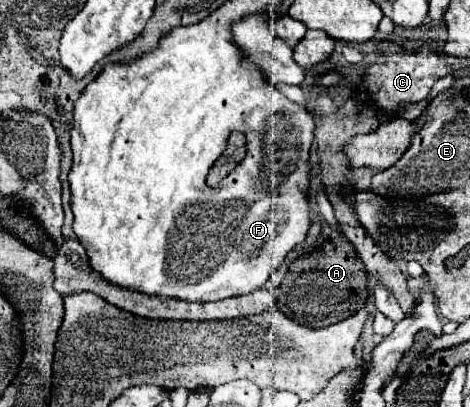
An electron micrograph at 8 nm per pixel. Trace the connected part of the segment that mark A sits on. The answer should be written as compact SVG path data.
M327 222L321 224L321 232L325 238L321 250L317 250L317 254L313 252L311 256L307 254L291 262L289 272L295 274L291 286L279 286L275 290L277 310L307 328L325 328L355 314L361 306L365 306L365 300L369 296L369 276L351 242L347 242L347 238L341 232L335 232Z

